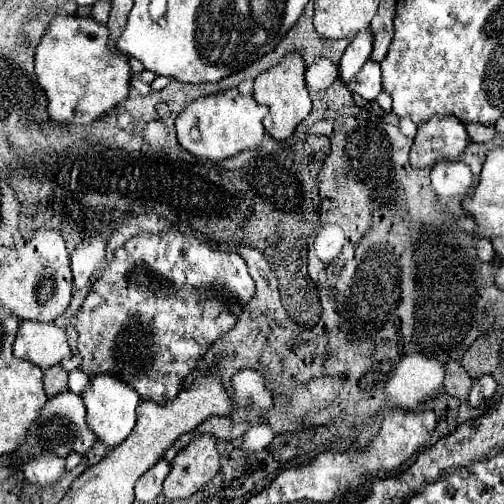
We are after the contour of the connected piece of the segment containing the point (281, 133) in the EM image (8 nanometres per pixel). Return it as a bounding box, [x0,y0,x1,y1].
[254,53,312,141]

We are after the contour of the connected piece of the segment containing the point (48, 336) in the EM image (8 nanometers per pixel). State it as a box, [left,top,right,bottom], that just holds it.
[14,321,70,369]

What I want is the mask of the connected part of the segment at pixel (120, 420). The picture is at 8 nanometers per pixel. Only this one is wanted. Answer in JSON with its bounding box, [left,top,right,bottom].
[82,375,140,447]

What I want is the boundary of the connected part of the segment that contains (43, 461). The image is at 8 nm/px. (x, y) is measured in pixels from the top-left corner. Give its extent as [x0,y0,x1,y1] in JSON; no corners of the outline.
[22,453,64,485]

